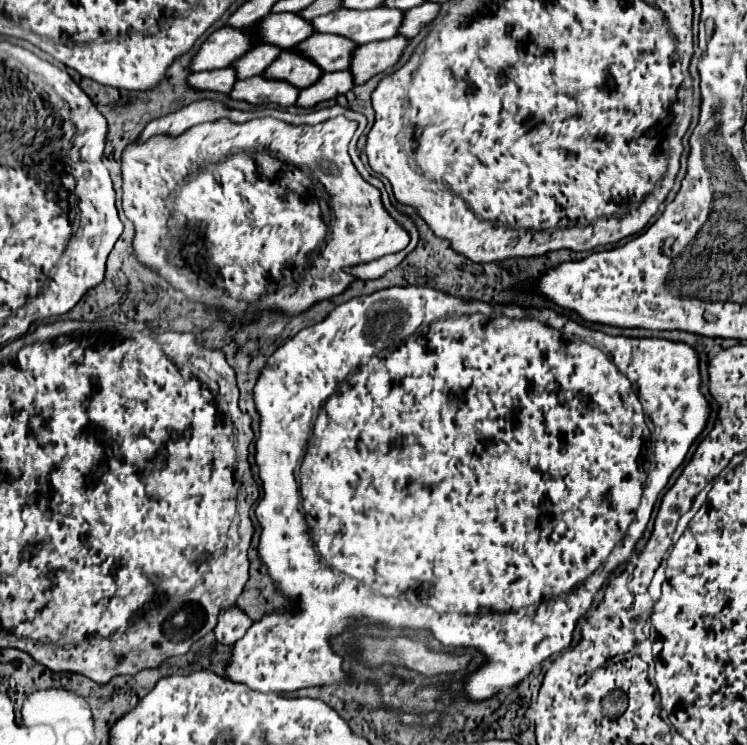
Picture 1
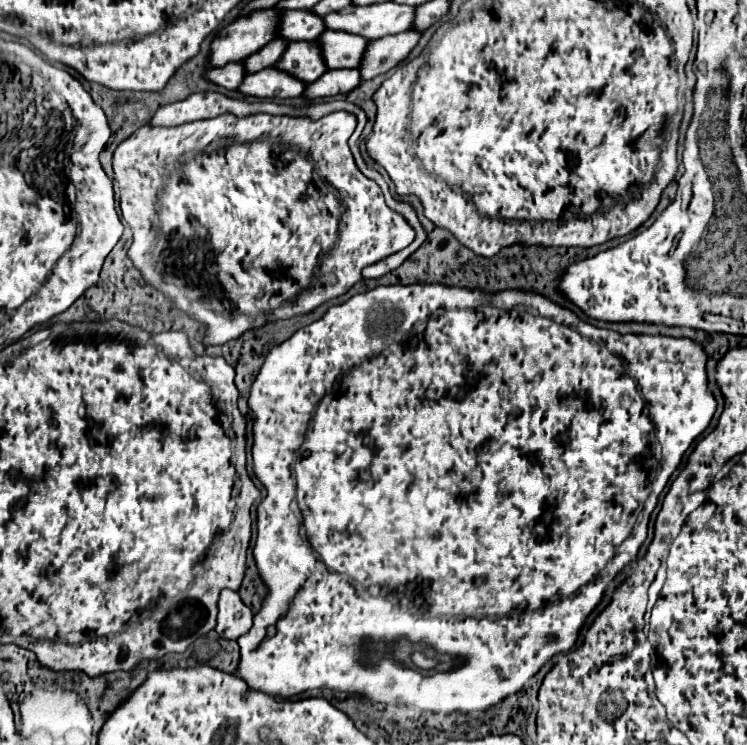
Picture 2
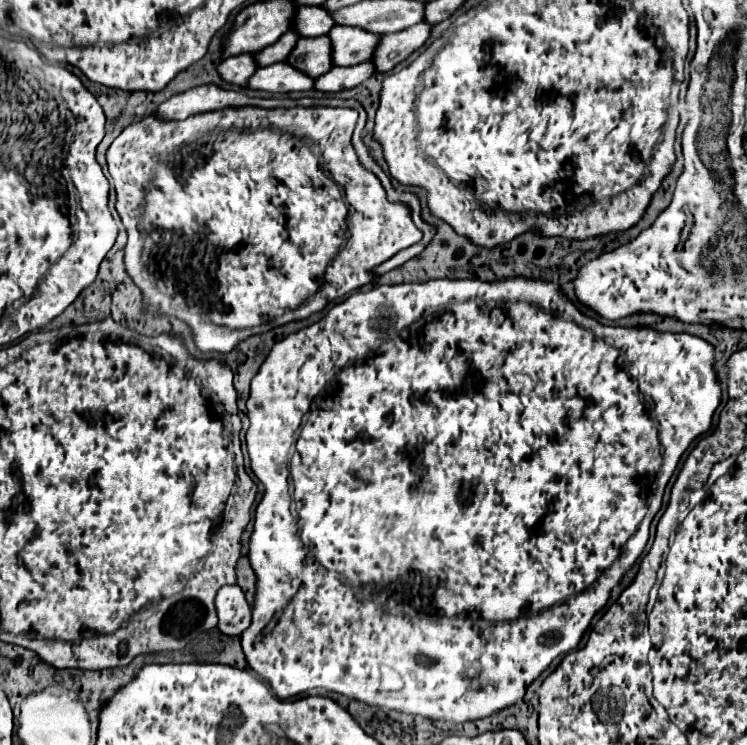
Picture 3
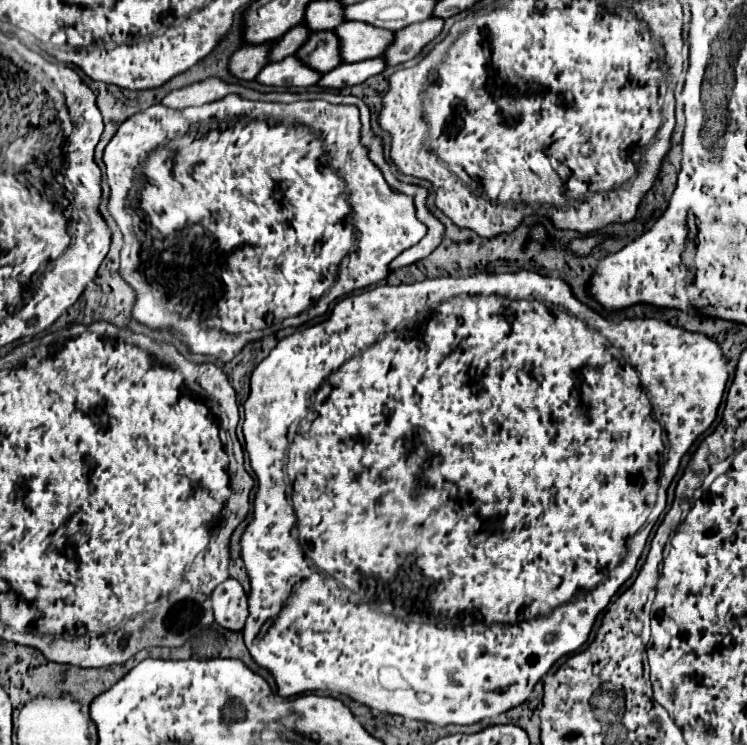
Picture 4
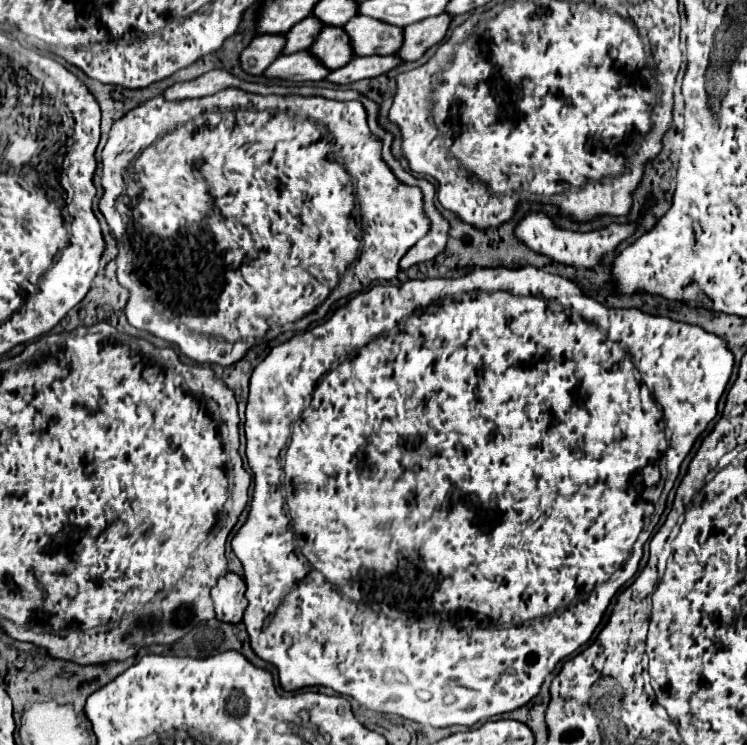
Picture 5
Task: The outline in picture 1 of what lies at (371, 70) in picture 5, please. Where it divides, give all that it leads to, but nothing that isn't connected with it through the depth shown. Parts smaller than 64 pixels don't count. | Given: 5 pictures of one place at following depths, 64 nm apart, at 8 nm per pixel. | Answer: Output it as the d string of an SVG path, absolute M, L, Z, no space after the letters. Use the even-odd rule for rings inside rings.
M344 70L344 72L324 74L324 76L320 76L320 80L316 80L316 84L312 84L312 86L308 86L300 92L296 104L304 106L304 108L312 108L318 102L324 102L324 100L336 98L340 94L346 94L352 88L354 88L352 72Z

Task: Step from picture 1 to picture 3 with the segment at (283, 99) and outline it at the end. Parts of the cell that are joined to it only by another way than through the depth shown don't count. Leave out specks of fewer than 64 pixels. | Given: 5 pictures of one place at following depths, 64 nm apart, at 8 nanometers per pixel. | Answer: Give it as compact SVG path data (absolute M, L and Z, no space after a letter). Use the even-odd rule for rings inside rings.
M276 62L264 68L258 68L256 74L248 82L254 90L266 90L266 92L300 92L314 88L314 78L300 72L298 68L292 68L288 62Z

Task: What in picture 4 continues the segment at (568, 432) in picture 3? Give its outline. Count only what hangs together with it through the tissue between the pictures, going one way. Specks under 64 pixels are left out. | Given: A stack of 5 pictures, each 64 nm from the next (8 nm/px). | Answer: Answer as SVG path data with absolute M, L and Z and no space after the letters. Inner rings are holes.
M520 270L516 274L508 272L508 274L474 274L474 276L468 276L468 278L434 278L434 280L422 280L422 282L400 284L398 286L384 284L378 285L372 290L366 290L362 294L352 294L352 296L340 300L334 306L332 316L328 320L324 320L320 324L314 324L314 326L308 326L308 328L302 328L302 330L296 330L294 334L286 336L284 340L280 340L276 344L276 348L268 354L268 358L264 358L256 366L256 370L252 372L250 396L244 402L246 452L248 452L248 458L250 458L250 466L254 470L256 478L258 478L258 490L256 490L256 498L254 498L252 520L250 520L250 524L246 526L246 530L244 530L242 538L240 538L240 548L242 548L240 554L242 554L244 566L248 570L248 578L250 578L250 594L248 594L250 616L248 616L246 626L244 626L244 642L246 642L252 658L256 660L256 664L260 664L260 666L264 666L264 668L268 668L272 672L280 696L294 696L294 694L308 692L308 690L328 691L330 695L348 696L356 704L368 708L374 714L374 718L400 716L407 720L430 722L430 724L438 724L438 726L474 724L474 722L480 722L484 718L492 718L492 716L498 716L502 712L508 712L510 708L526 702L528 696L532 694L534 686L554 666L554 662L558 658L562 658L566 654L574 654L576 650L580 650L580 646L588 640L590 630L592 630L598 614L608 606L608 602L616 594L616 590L634 574L636 564L638 564L652 528L666 508L668 486L672 484L674 476L678 472L680 460L688 452L688 448L694 444L694 440L702 432L706 432L710 428L710 424L714 422L718 406L722 402L726 382L728 382L728 358L724 358L724 354L720 352L720 346L712 338L708 338L708 336L704 336L700 332L688 332L684 328L664 324L662 320L656 320L656 318L622 318L622 320L604 318L596 310L592 310L586 304L582 304L574 296L572 288L564 280L540 276L540 274L530 272L530 270ZM460 294L464 294L464 296L460 296ZM448 298L452 298L452 300L448 300ZM540 300L564 306L568 312L564 312L564 308L552 308L552 304L544 304ZM440 302L444 302L444 304L440 304ZM424 310L428 310L428 312L424 312ZM418 312L420 312L420 316L416 316ZM414 316L416 316L416 320L408 320L408 318L414 318ZM576 316L580 316L580 318L576 318ZM588 324L592 324L592 328ZM608 340L612 344L608 344ZM622 352L624 352L624 356L622 356ZM638 372L640 372L640 376L638 376ZM640 384L644 388L640 388ZM644 390L646 390L648 396L644 396ZM652 406L654 406L654 412L652 412ZM656 416L658 416L658 420L656 420ZM540 418L554 420L554 422L550 422L550 426L552 424L556 424L558 428L562 426L562 440L560 440L560 432L552 432L552 428L548 428L548 424L540 424ZM660 424L664 428L660 428ZM290 426L292 426L292 440L288 436ZM664 430L666 430L666 436L668 436L668 450L664 448ZM664 452L666 452L666 462L664 462ZM660 464L664 464L662 474L660 474ZM624 552L626 552L626 556L624 556ZM604 576L608 576L608 578L604 580ZM600 580L604 580L604 582L600 582ZM482 588L484 588L484 592L480 592ZM292 594L294 594L294 598L292 598ZM340 606L344 608L344 614L338 614ZM446 622L450 622L450 624L446 624Z

